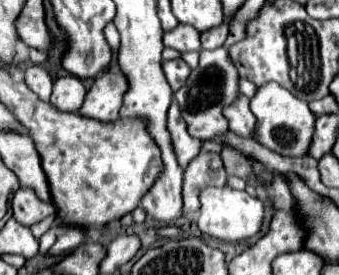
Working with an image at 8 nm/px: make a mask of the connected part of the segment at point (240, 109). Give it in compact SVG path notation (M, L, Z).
M239 95L239 101L235 101L235 105L227 107L225 117L229 121L229 129L245 139L253 139L255 137L255 115L249 109L249 99L245 95Z

